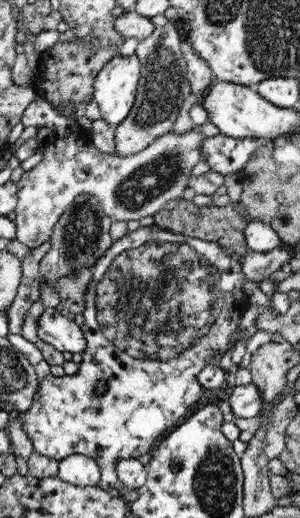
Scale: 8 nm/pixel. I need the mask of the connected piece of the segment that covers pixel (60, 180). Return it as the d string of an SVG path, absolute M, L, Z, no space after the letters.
M194 124L193 129L185 133L171 131L161 135L133 157L103 153L87 135L76 131L68 139L47 138L39 147L43 161L34 169L27 170L16 183L16 238L30 248L45 243L51 237L59 215L81 193L94 195L113 221L154 216L166 204L181 198L189 188L190 174L203 159L201 144L205 138L200 126Z

